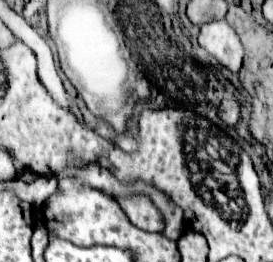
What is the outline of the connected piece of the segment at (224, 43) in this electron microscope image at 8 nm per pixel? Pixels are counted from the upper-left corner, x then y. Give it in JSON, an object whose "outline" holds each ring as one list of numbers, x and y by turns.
{"outline":[[226,19,202,25,198,43,202,49,212,53,226,69,230,69,232,73,240,71,244,59,244,47,242,41,238,39,238,33,234,31,234,27,228,25]]}

